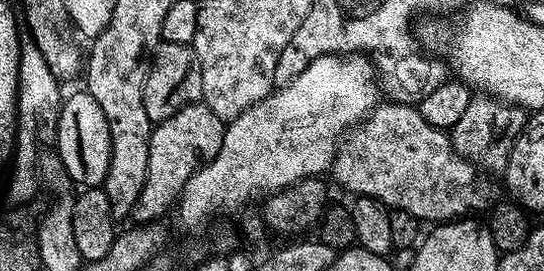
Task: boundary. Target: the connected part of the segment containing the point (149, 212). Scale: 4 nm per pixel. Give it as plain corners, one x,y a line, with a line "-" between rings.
203,103
188,105
171,119
156,122
149,134
149,154
147,155
147,179
143,183
143,191
139,191
139,199
131,214
137,223
157,223
165,212
176,206
185,184
191,179
193,172
206,159
213,157
223,147
223,135
226,122
211,111

